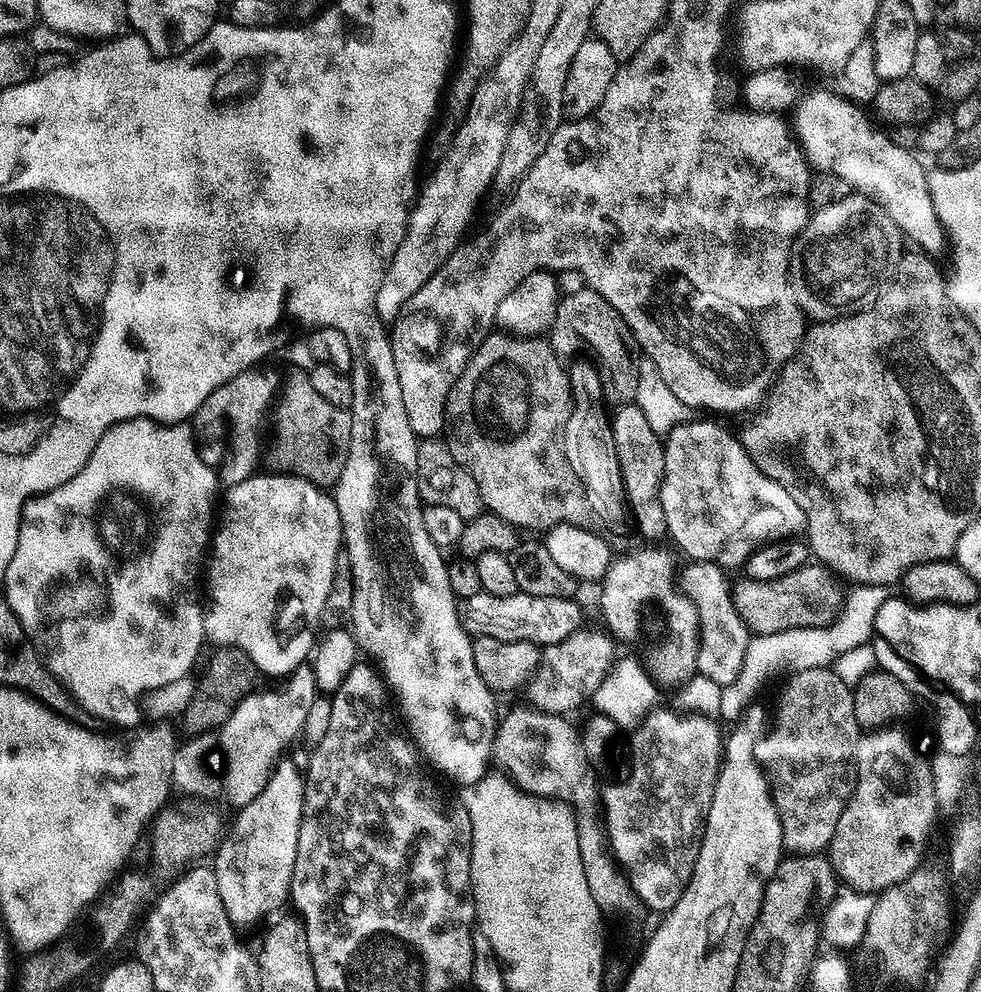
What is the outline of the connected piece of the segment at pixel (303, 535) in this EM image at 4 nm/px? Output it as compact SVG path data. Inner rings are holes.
M253 474L246 477L238 486L230 486L222 496L224 509L219 509L218 523L210 537L210 551L206 556L206 584L208 580L208 592L206 588L206 607L204 608L204 639L209 645L221 648L234 647L244 651L254 666L266 677L287 677L296 671L313 655L314 645L318 640L318 625L321 623L320 616L323 614L323 606L327 594L330 592L331 583L334 581L335 559L342 551L344 543L344 531L342 522L338 518L338 506L335 499L327 491L321 490L316 485L291 474L267 474L260 476Z

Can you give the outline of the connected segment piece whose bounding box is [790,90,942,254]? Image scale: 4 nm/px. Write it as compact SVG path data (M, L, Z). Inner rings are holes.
M816 90L806 93L794 104L790 126L797 136L798 143L809 165L819 173L842 178L849 189L859 195L870 197L878 206L890 214L890 218L900 227L901 233L909 241L913 240L917 249L925 253L935 253L935 248L942 244L942 229L936 219L936 211L929 196L926 168L916 161L916 152L898 146L887 131L879 132L865 118L857 103L847 99L841 93L828 90Z

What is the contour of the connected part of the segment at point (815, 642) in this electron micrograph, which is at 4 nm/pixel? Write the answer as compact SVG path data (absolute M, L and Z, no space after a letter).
M857 585L851 590L852 598L845 599L831 624L822 627L794 627L764 636L753 635L735 680L722 686L719 717L722 720L740 717L760 688L772 677L800 672L802 669L829 667L847 650L867 643L873 635L874 618L882 603L890 598L890 590L887 585Z

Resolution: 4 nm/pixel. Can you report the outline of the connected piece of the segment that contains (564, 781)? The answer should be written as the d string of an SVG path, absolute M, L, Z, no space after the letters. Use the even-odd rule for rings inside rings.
M530 706L514 708L499 721L493 744L493 761L524 792L532 796L560 800L575 814L575 830L580 833L580 812L592 812L600 816L600 790L596 778L597 769L589 762L581 733L561 713L540 712Z

